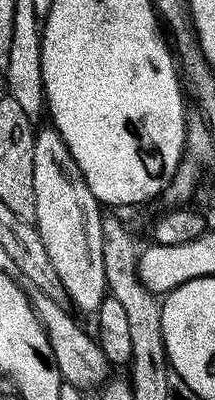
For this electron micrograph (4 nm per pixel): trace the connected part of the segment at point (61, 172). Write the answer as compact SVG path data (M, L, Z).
M53 127L39 128L34 135L34 190L36 215L33 222L40 231L40 239L44 239L44 247L48 247L48 259L52 259L56 275L60 275L69 304L79 314L97 314L108 296L102 250L104 213L76 159L72 159L72 151L68 151L64 139Z

